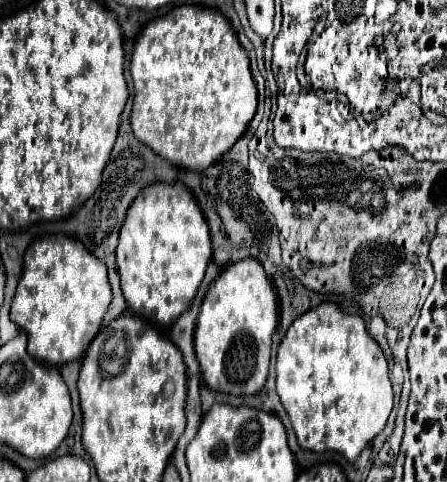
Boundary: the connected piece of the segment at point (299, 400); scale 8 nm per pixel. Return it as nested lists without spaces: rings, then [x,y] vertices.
[[[323,302],[315,309],[309,309],[303,313],[303,317],[297,317],[291,323],[287,337],[283,337],[277,349],[275,367],[277,395],[303,449],[317,453],[339,451],[347,457],[347,461],[353,463],[359,453],[373,441],[373,437],[385,427],[393,407],[393,389],[387,375],[387,361],[381,347],[369,337],[359,315],[349,315],[332,302]]]

